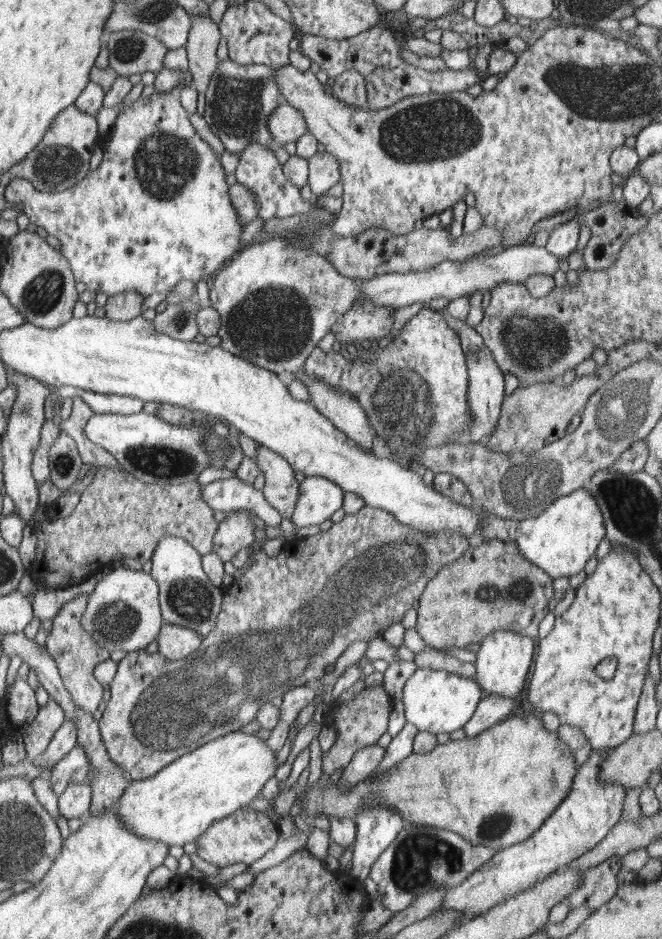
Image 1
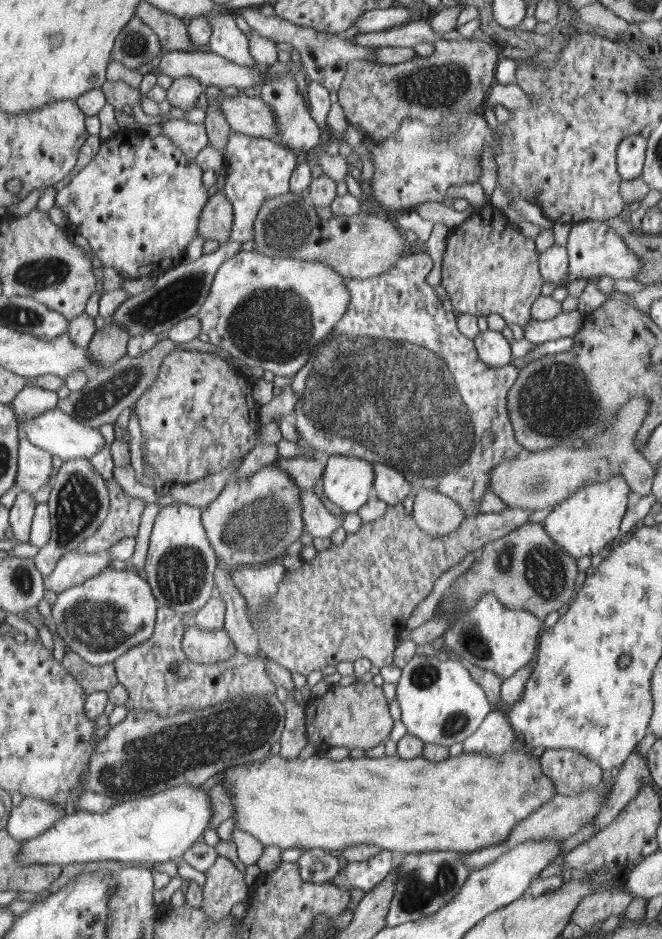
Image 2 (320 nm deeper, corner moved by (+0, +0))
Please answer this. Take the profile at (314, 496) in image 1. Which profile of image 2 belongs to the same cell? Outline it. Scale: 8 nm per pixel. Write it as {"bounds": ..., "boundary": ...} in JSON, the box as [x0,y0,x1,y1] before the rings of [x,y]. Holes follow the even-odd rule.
{"bounds":[323,454,375,512],"boundary":[[[330,454],[323,471],[323,495],[343,512],[357,512],[373,496],[375,477],[375,470],[367,461]]]}

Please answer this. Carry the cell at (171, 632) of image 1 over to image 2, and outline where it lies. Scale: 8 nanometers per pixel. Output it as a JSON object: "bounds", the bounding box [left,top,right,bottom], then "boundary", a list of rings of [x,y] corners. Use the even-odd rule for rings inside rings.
{"bounds":[183,623,237,664],"boundary":[[[193,623],[188,625],[183,637],[183,646],[187,657],[200,664],[215,664],[232,660],[237,647],[224,628],[220,630],[202,630]]]}

